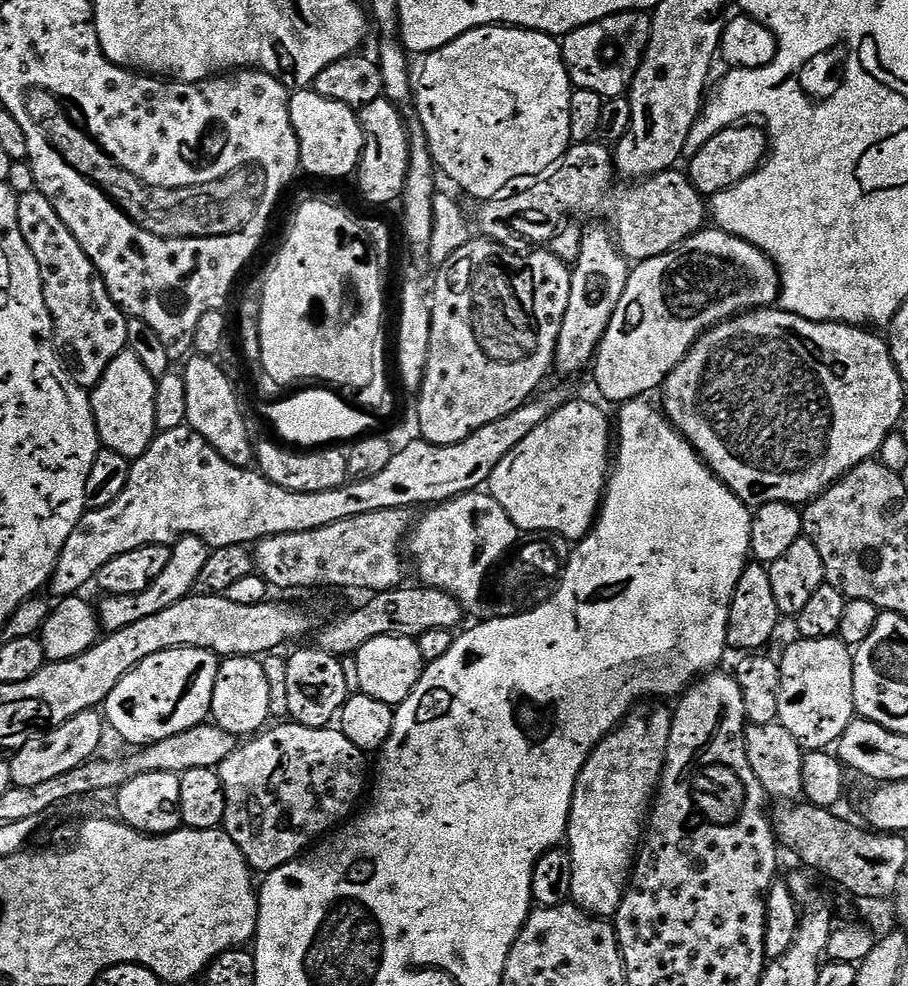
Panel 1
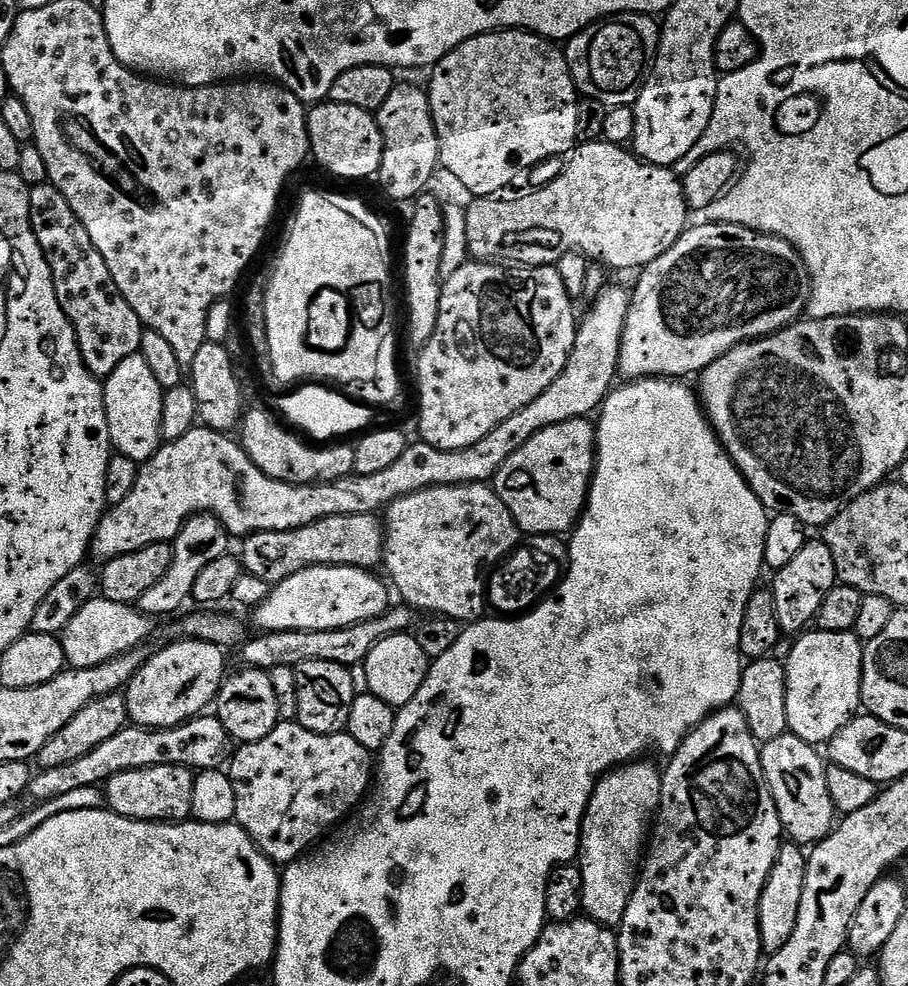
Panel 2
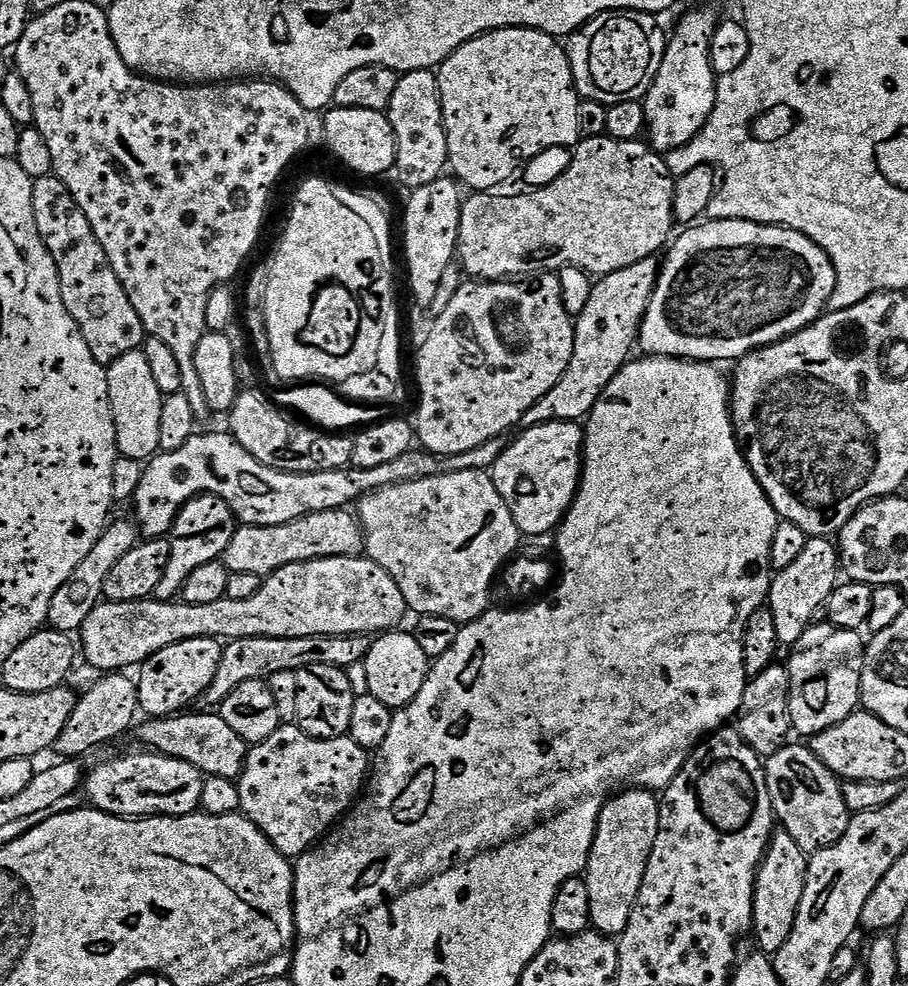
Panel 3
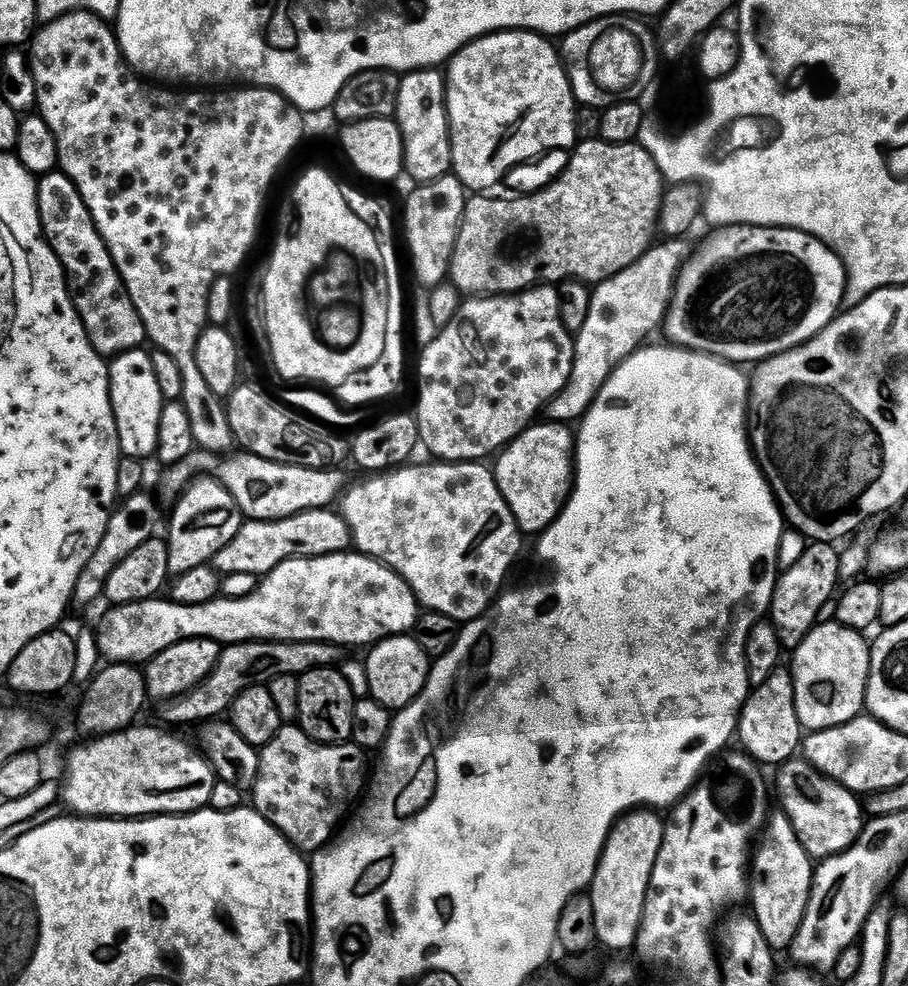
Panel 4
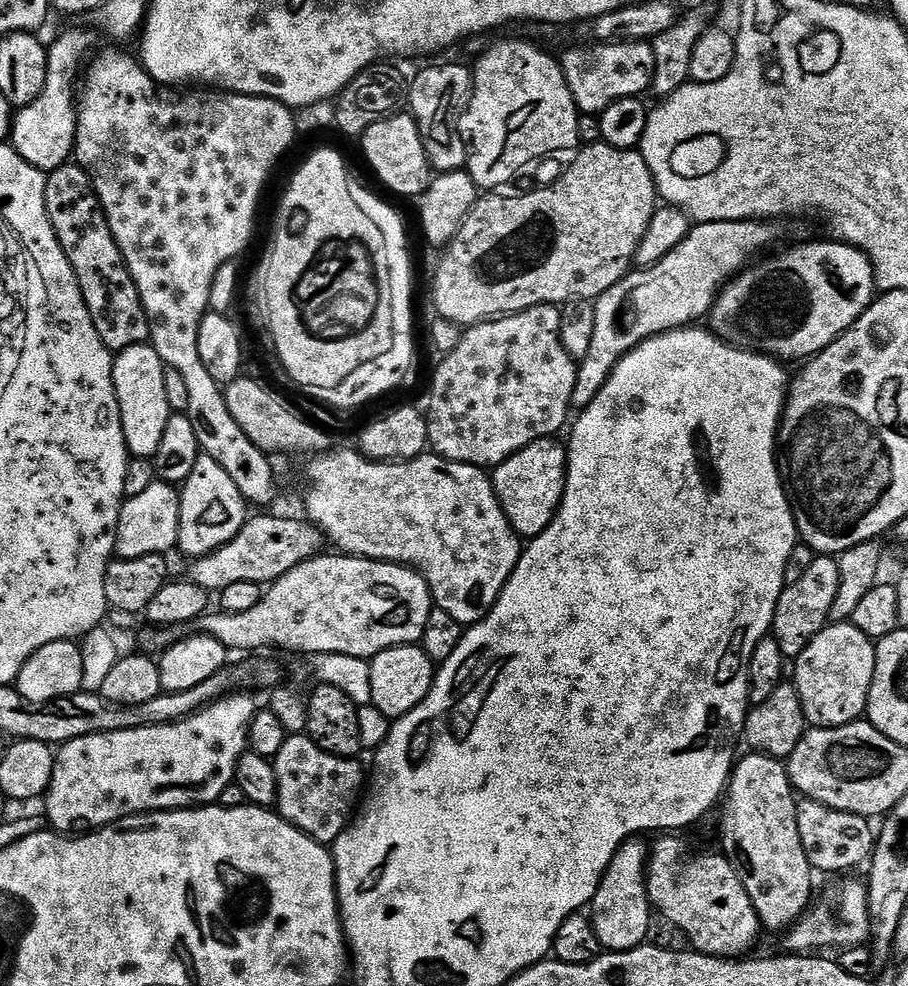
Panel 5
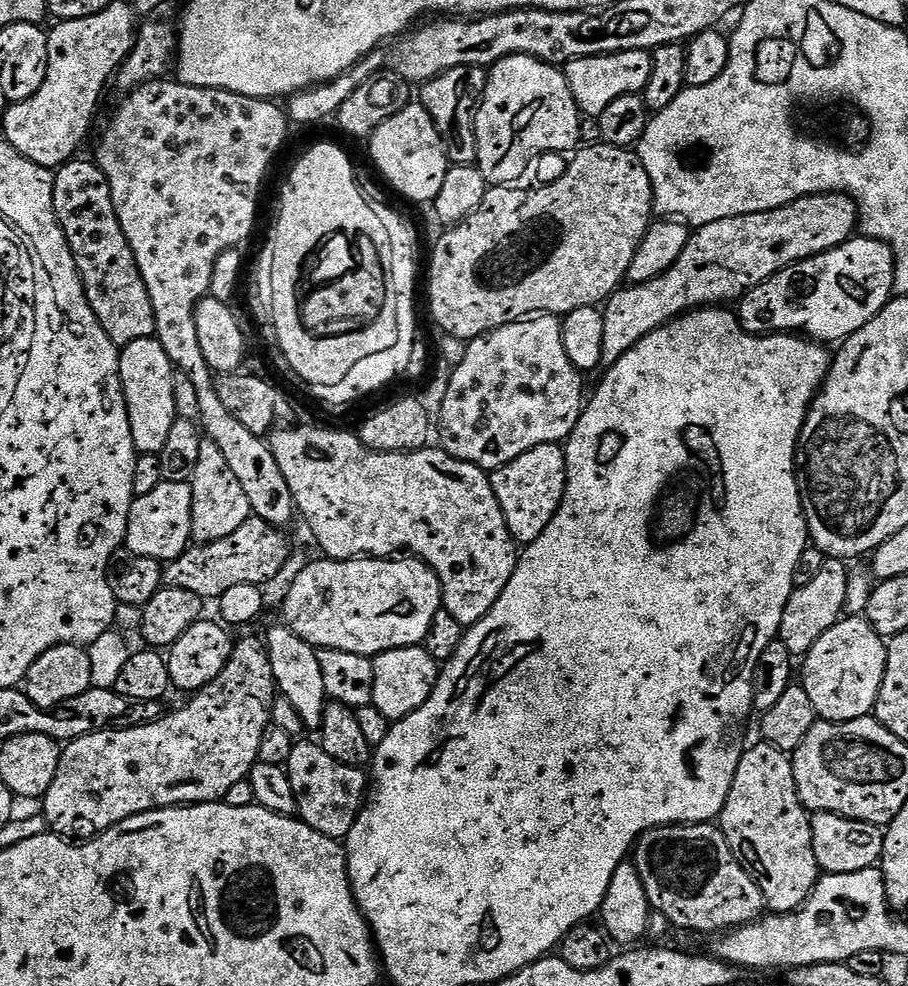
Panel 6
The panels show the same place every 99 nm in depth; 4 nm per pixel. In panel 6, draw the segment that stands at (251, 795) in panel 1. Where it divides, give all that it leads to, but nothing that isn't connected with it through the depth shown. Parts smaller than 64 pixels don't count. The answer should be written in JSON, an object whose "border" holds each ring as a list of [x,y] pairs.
{"border":[[[304,738],[293,743],[286,771],[290,780],[290,790],[294,792],[296,799],[296,816],[303,820],[306,826],[318,830],[318,834],[329,836],[332,840],[343,841],[348,837],[356,821],[356,816],[366,803],[366,793],[370,787],[370,780],[365,769],[346,766],[342,762],[330,758],[330,754],[326,754],[326,750],[321,748],[319,743],[312,741],[311,744],[308,738]]]}

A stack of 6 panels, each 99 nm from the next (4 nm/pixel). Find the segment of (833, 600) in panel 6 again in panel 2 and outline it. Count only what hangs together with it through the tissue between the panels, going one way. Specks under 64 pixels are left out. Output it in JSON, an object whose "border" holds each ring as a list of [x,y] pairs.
{"border":[[[820,538],[805,542],[802,550],[798,550],[798,554],[794,554],[794,558],[786,562],[786,566],[775,569],[773,576],[776,577],[772,580],[770,591],[774,598],[776,621],[781,633],[784,634],[803,633],[815,621],[822,602],[826,600],[826,594],[830,594],[830,590],[838,583],[834,560],[830,550]]]}

